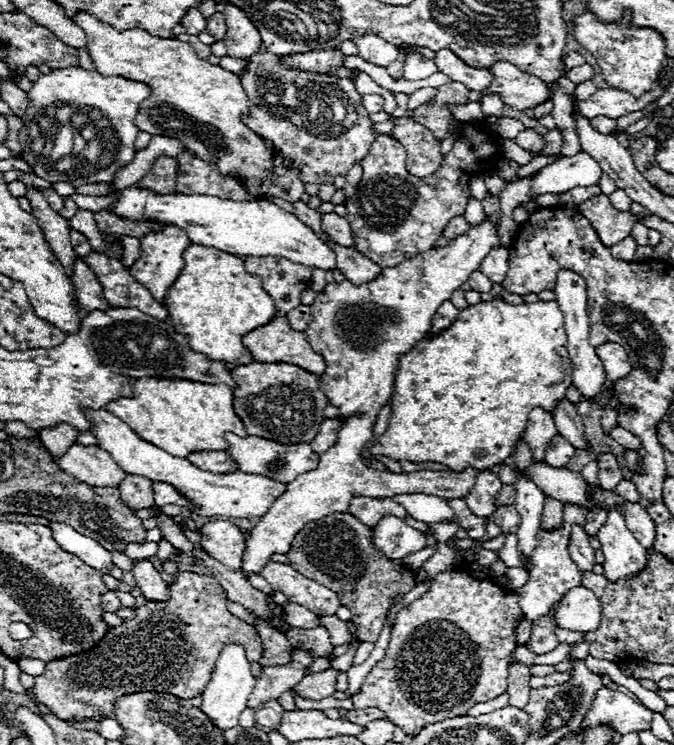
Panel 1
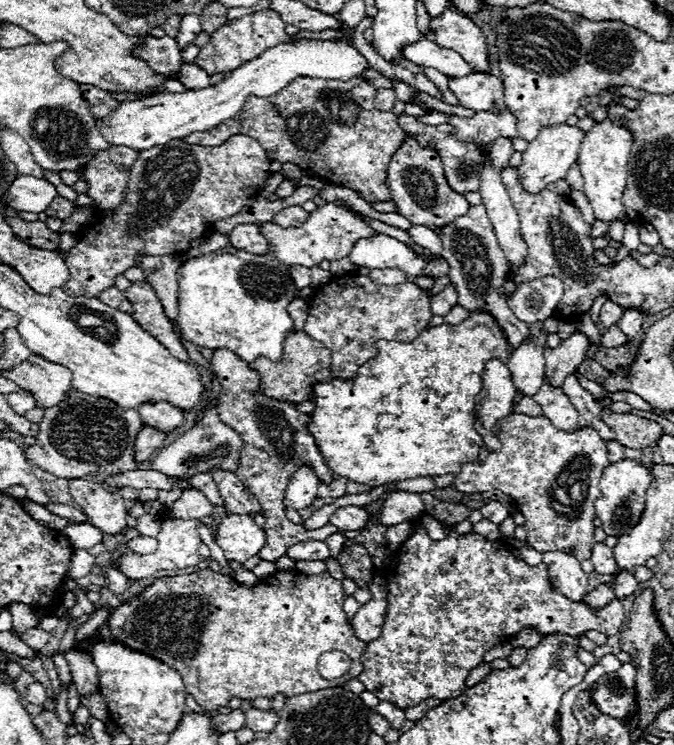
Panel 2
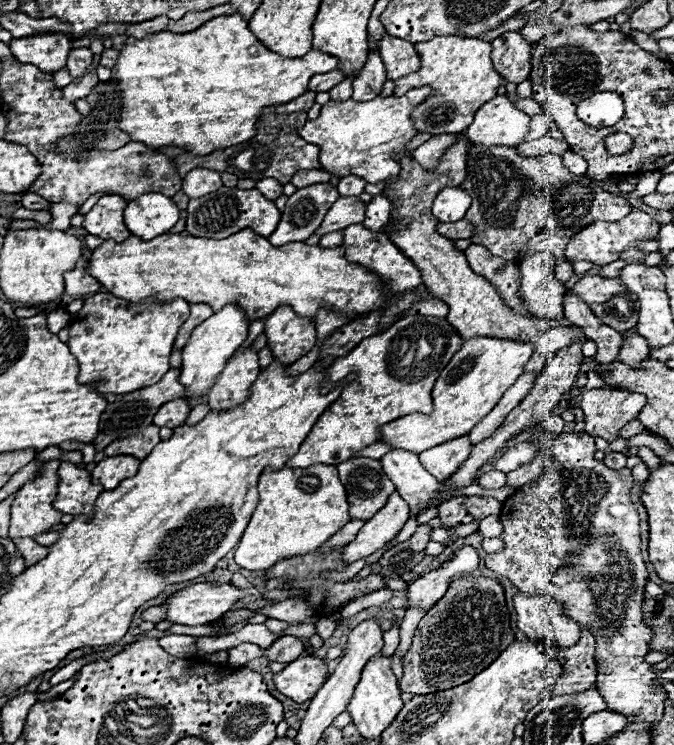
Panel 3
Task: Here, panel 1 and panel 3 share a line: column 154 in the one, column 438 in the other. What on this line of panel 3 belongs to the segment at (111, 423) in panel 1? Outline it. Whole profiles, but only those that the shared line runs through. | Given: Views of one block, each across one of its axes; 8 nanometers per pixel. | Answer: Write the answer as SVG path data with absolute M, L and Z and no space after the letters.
M460 436L456 440L444 442L436 448L424 450L420 454L420 462L422 466L440 482L452 478L452 474L458 472L460 464L470 456L472 444L468 440L468 436Z

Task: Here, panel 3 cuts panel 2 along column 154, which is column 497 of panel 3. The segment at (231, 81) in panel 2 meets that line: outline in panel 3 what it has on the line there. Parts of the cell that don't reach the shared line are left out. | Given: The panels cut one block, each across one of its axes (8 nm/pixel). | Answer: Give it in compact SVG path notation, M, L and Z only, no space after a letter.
M494 96L474 116L466 136L470 142L488 146L518 146L528 134L530 116L520 112L508 96Z

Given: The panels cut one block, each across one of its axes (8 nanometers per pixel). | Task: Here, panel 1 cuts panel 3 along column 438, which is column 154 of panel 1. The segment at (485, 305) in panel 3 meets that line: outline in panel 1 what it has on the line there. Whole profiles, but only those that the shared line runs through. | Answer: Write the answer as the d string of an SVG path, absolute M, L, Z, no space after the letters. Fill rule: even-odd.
M158 156L150 172L138 182L142 188L150 188L156 194L176 194L174 180L176 180L176 166L178 162L168 156ZM166 226L162 232L156 232L156 234L146 234L142 240L140 240L140 258L130 266L130 274L140 282L140 284L146 284L146 288L150 288L150 294L160 302L164 304L164 298L170 290L170 286L174 284L174 280L180 276L180 270L184 266L184 250L192 244L190 238L186 236L186 232L182 232L180 228L174 228L174 226Z

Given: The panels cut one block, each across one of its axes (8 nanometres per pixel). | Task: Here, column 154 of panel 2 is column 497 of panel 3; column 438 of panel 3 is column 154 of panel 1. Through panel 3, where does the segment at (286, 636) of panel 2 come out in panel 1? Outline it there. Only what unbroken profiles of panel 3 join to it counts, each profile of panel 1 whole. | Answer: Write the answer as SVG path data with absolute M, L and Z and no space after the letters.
M178 572L172 582L168 582L168 590L168 600L146 600L144 606L134 610L136 616L132 620L122 620L120 626L110 628L110 632L106 632L106 638L102 638L100 644L96 644L94 648L68 658L46 662L44 672L36 676L34 686L30 688L30 694L36 698L36 702L44 704L54 716L62 720L92 718L96 714L110 716L114 712L114 700L132 692L166 692L178 698L200 696L212 678L214 662L218 660L222 646L226 646L228 642L242 644L250 662L258 662L262 658L264 646L258 636L258 630L228 612L226 594L222 592L222 586L214 576Z

